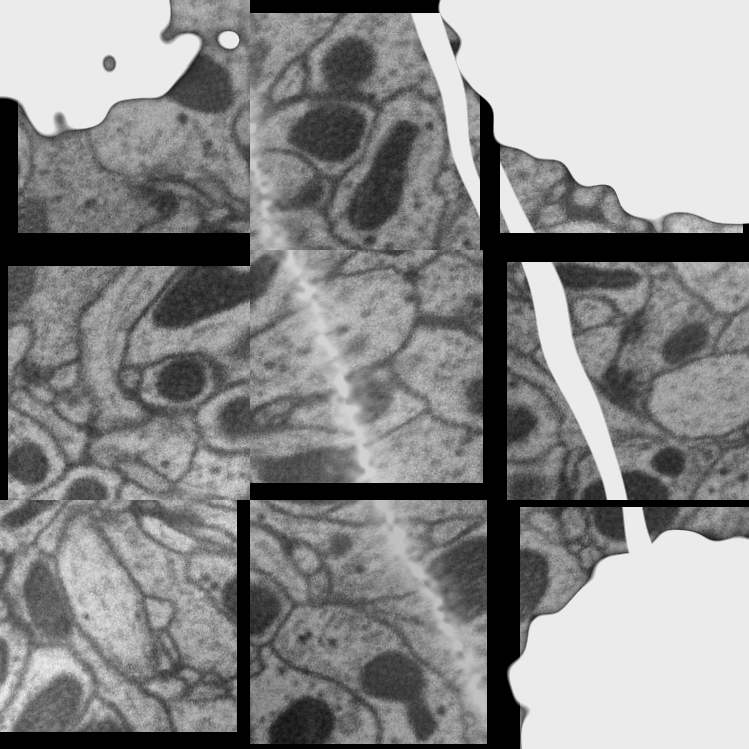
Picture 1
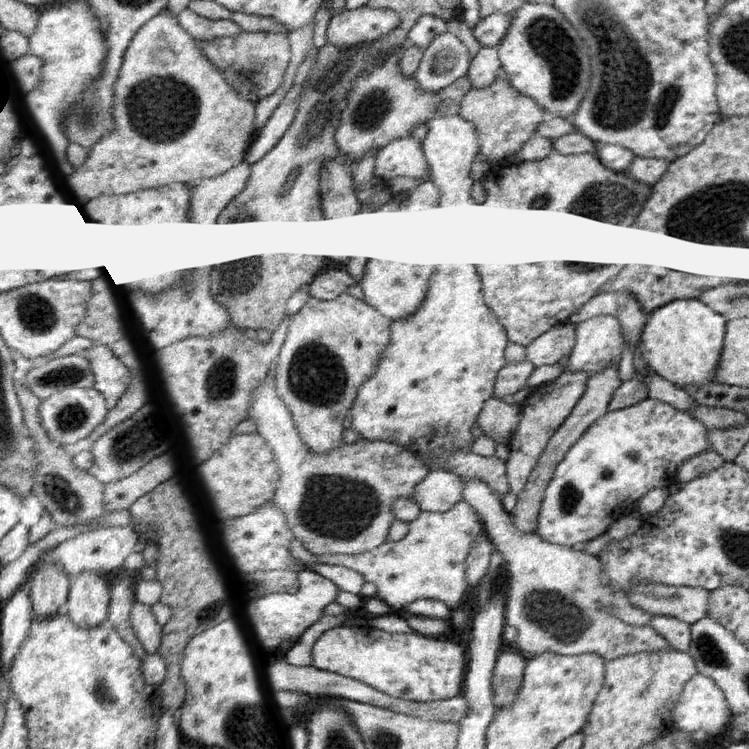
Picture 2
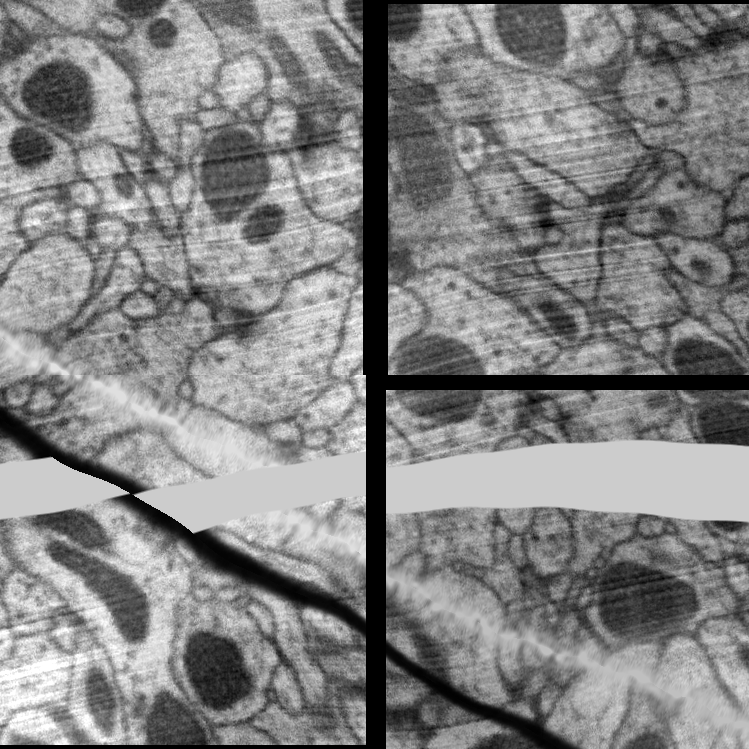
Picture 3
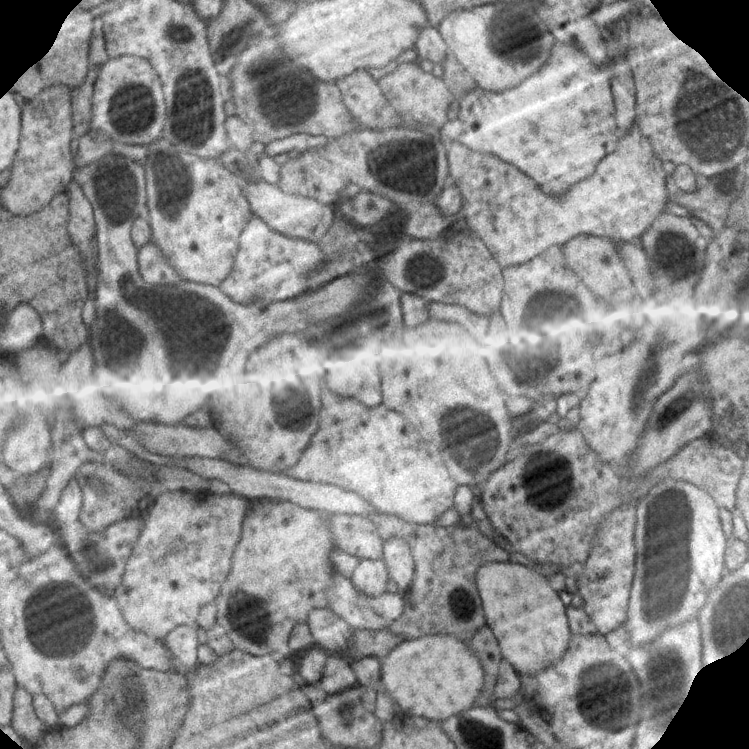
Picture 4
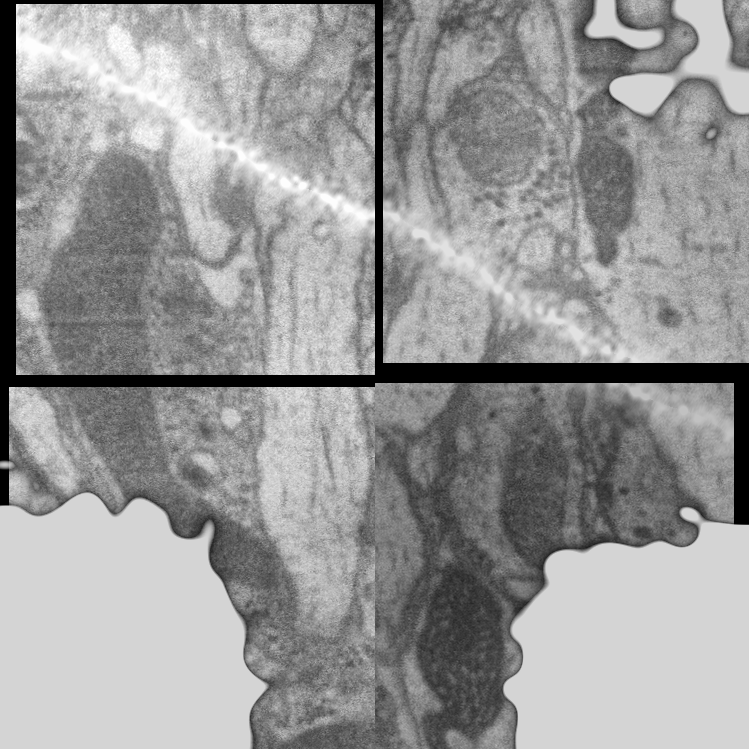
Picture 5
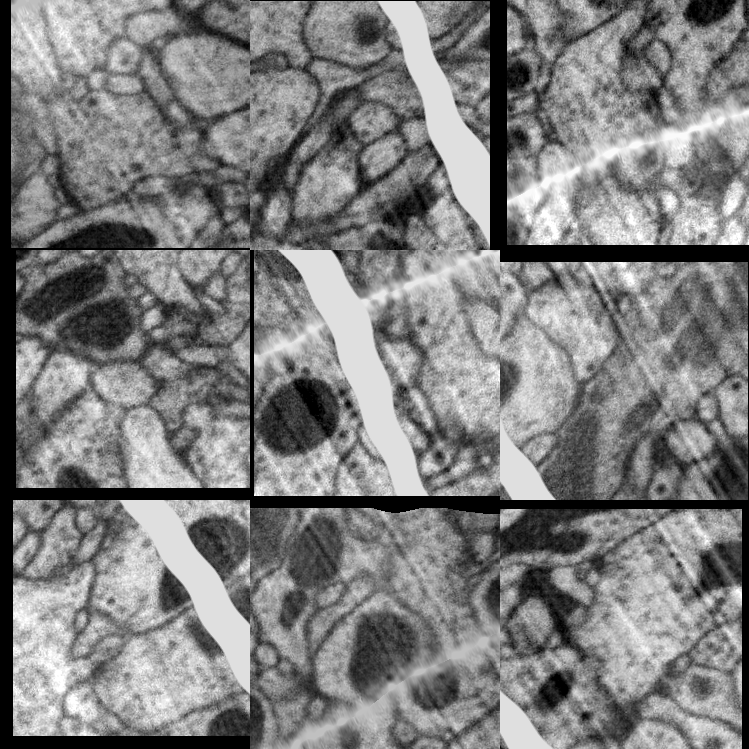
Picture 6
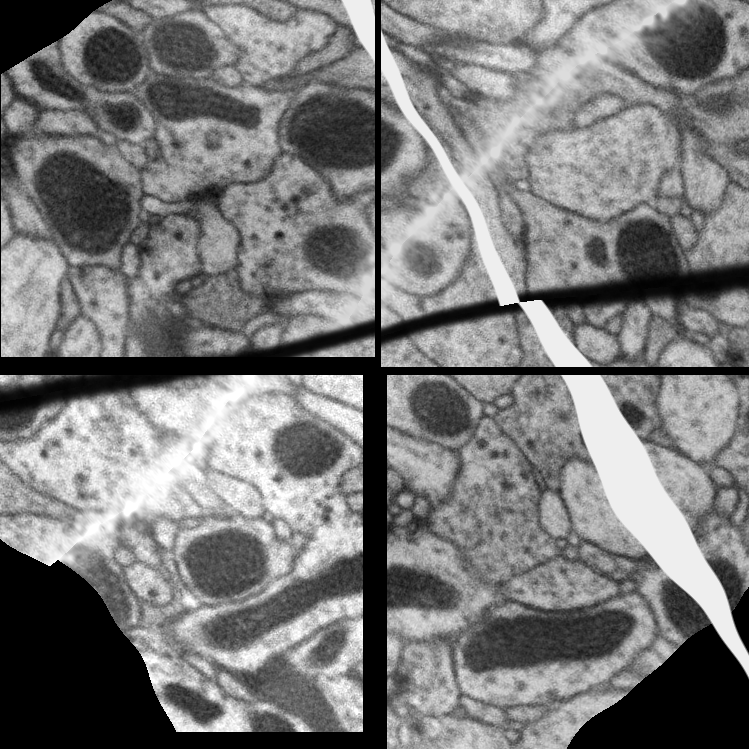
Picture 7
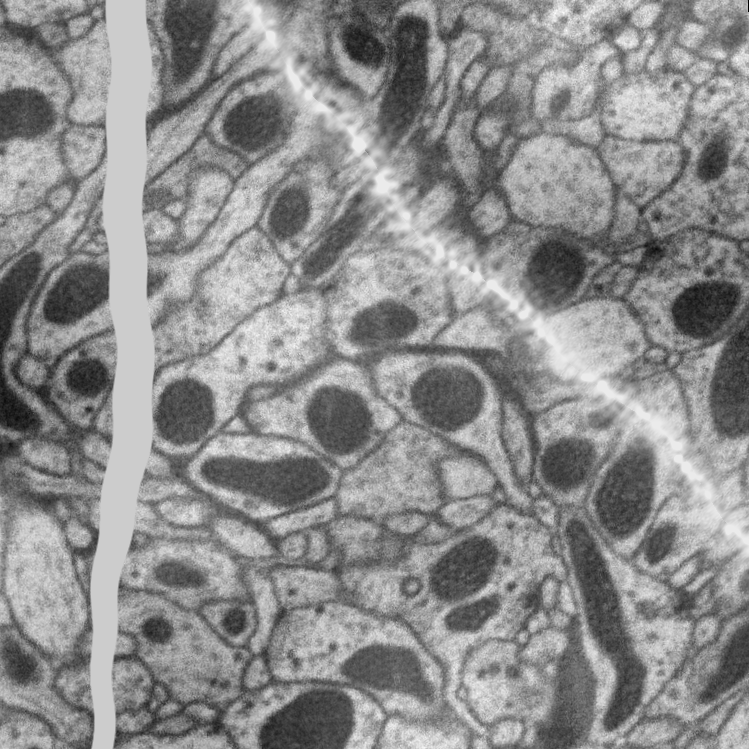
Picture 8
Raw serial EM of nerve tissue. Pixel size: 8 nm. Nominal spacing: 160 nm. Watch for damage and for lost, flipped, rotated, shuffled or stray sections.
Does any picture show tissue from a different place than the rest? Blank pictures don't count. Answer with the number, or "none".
5

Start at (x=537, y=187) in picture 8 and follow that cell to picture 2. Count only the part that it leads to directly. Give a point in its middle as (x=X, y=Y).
(x=682, y=341)

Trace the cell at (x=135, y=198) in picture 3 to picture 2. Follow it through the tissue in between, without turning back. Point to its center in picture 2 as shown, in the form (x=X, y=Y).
(x=538, y=269)

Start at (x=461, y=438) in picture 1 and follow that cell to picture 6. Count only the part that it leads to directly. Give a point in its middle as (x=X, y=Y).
(x=437, y=13)

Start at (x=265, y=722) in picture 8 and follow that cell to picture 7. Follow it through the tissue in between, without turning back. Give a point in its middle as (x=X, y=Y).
(x=100, y=448)

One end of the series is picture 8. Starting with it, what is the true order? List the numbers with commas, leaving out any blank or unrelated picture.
8, 1, 4, 7, 3, 6, 2

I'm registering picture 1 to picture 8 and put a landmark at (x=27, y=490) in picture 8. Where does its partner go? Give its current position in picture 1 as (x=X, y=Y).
(x=105, y=481)

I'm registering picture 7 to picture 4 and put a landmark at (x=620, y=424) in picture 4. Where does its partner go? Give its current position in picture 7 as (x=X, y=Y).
(x=406, y=574)

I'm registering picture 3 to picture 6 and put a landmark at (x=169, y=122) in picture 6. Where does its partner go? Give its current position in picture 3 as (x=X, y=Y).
(x=78, y=349)

